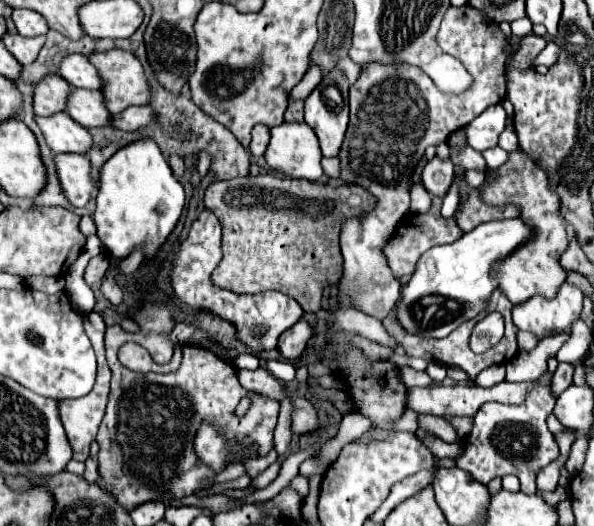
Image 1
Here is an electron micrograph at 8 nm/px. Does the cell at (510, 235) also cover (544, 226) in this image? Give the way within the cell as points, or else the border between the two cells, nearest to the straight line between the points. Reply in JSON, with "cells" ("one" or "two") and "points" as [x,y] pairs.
{"cells":"two","points":[[501,261],[505,257],[509,257],[513,251],[519,249],[521,245],[526,245],[535,238],[535,230],[525,220],[522,220],[520,216]]}

